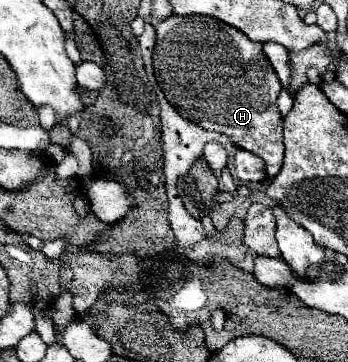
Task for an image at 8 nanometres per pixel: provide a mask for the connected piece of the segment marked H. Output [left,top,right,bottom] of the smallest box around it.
[153,16,283,178]

